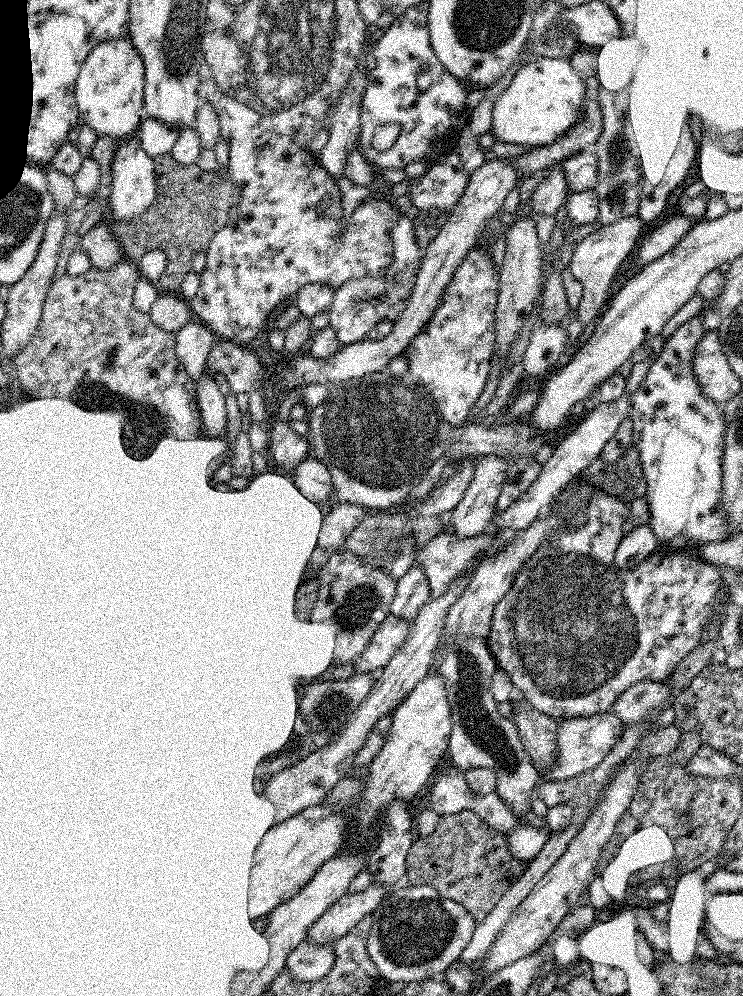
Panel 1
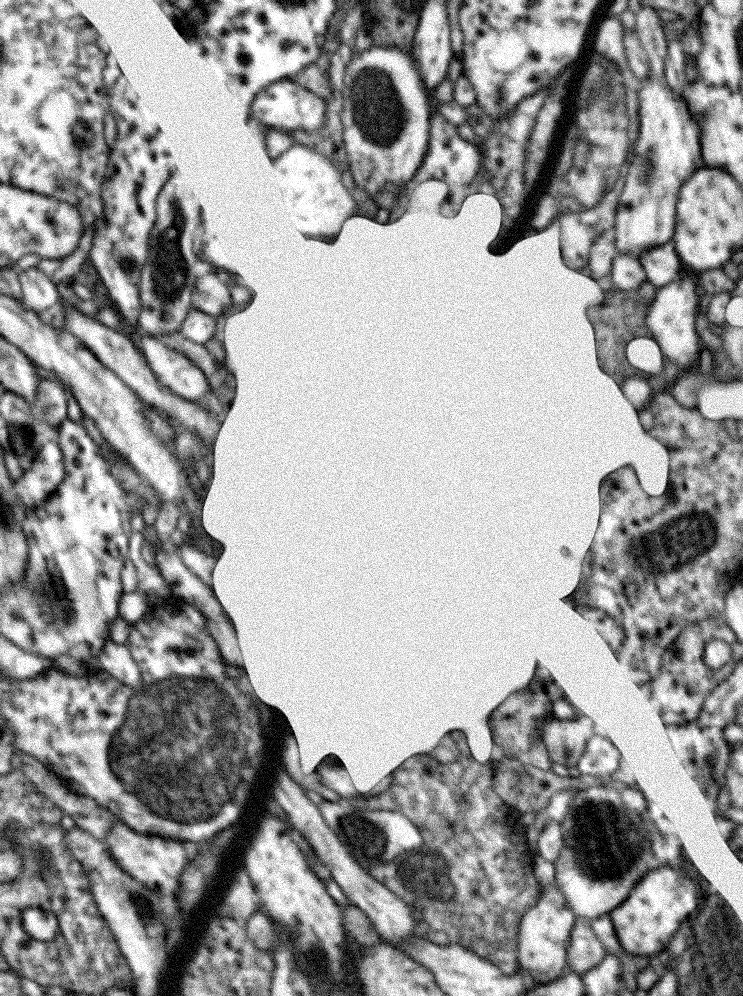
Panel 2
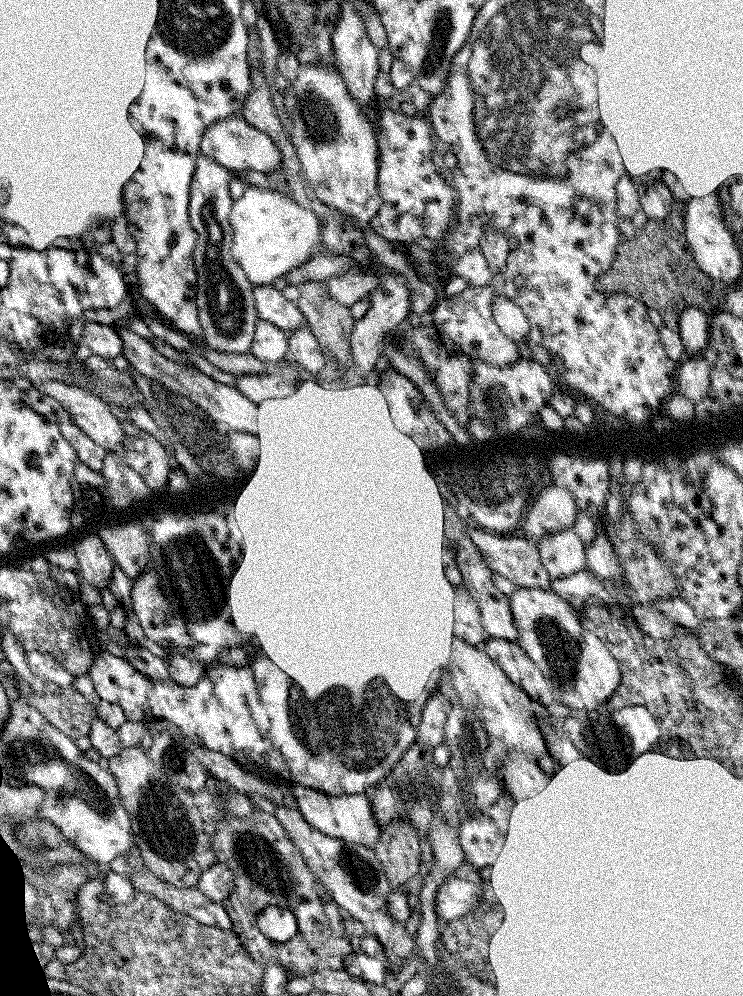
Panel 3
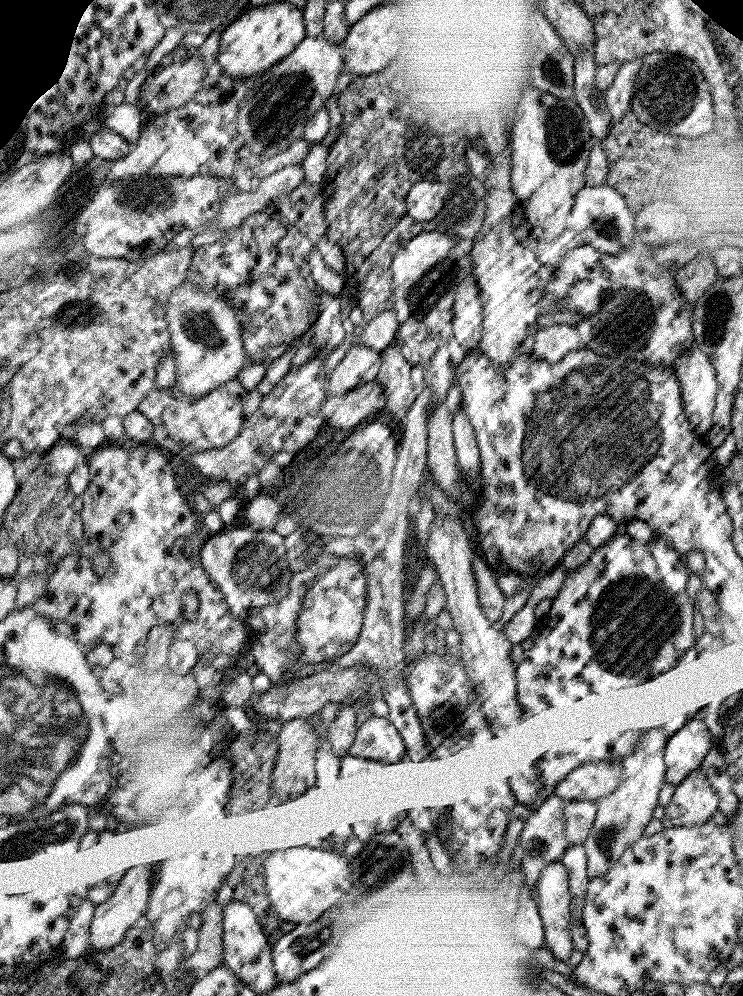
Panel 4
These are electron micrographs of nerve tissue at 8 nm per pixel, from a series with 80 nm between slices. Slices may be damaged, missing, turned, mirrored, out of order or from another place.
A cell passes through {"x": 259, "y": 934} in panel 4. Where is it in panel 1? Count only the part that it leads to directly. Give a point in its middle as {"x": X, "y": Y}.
{"x": 592, "y": 24}

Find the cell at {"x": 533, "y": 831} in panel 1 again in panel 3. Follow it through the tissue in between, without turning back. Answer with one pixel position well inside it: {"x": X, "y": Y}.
{"x": 461, "y": 892}

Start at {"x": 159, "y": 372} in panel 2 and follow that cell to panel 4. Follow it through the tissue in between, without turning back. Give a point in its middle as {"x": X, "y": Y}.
{"x": 377, "y": 738}

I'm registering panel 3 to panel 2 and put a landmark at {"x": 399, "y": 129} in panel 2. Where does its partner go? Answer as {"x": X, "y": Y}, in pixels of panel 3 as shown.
{"x": 346, "y": 127}

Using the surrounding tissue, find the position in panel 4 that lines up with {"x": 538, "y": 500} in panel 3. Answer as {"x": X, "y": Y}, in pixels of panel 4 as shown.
{"x": 337, "y": 421}

